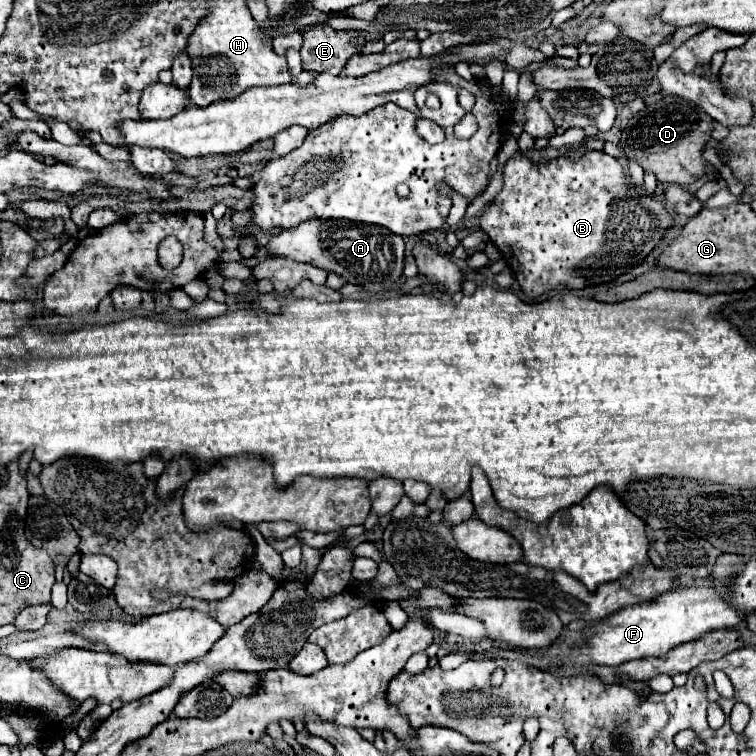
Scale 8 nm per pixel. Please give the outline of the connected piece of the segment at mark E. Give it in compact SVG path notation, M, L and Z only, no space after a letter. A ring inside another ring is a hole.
M313 28L303 32L303 68L329 74L341 72L347 60L361 52L351 46L353 36L357 36L357 32L337 32L333 28Z

